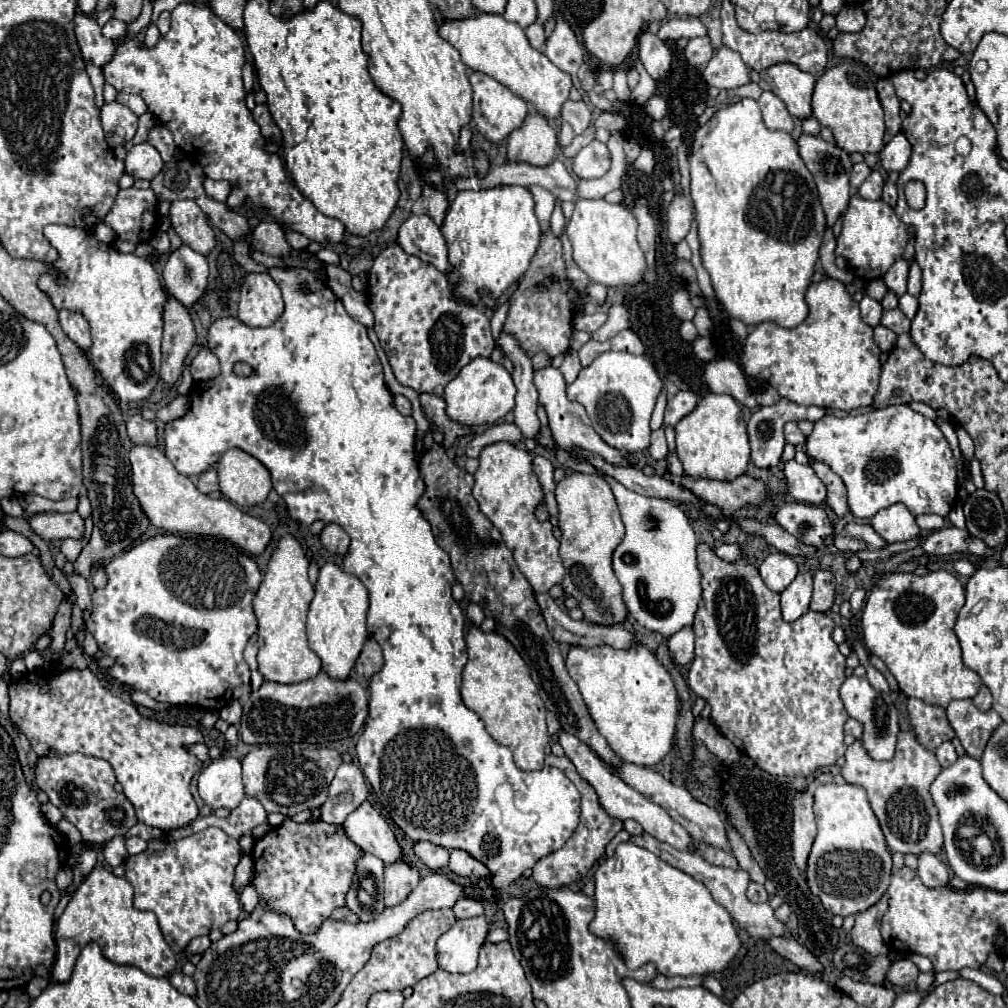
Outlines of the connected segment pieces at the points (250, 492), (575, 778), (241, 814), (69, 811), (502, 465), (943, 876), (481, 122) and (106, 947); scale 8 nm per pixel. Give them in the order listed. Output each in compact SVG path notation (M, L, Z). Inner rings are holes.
M231 448L221 456L217 474L223 496L243 508L263 502L271 490L267 468L239 448Z
M553 754L545 756L545 764L547 766L555 766L559 768L561 772L565 772L565 776L577 786L579 794L581 794L581 814L579 814L579 826L577 830L573 832L573 836L565 842L563 848L551 852L549 856L541 858L535 866L533 866L533 880L539 884L539 886L545 886L545 888L559 888L559 886L569 886L581 878L587 876L587 872L595 866L595 862L605 854L605 846L609 844L609 840L623 830L623 822L617 820L617 818L611 818L603 812L603 808L599 808L599 800L597 800L597 794L595 790L575 772L575 766L571 764L569 758L557 758Z
M245 796L243 802L227 818L217 818L217 816L199 818L199 820L195 820L179 830L169 832L169 838L179 840L179 838L185 838L185 836L191 836L191 834L203 830L205 826L217 826L217 828L223 828L223 832L235 840L239 840L243 836L251 836L253 840L257 840L253 836L253 828L263 826L263 824L269 824L265 808L259 804L259 800Z
M49 754L39 758L35 768L35 782L49 796L51 804L63 812L65 820L77 826L85 842L105 844L113 836L127 834L127 830L137 824L131 802L125 798L125 794L115 792L115 774L111 764L105 760L83 754ZM93 822L99 822L101 828L93 830Z
M509 442L485 446L479 454L473 498L501 532L503 542L513 552L515 564L535 592L549 592L551 586L563 582L565 570L559 558L559 540L555 540L549 522L537 522L535 518L535 506L543 500L543 490L531 468L531 454L525 448L517 448Z
M927 852L923 856L919 856L917 874L927 888L941 888L941 886L949 884L949 872L947 872L947 866L943 864L943 860L939 856L933 856Z
M473 72L469 76L471 88L473 88L473 120L477 124L477 130L491 142L503 142L515 128L519 128L529 112L529 106L523 98L513 94L505 84L497 82L491 76L485 76L483 72Z
M95 866L69 900L63 916L57 920L55 942L57 958L51 968L55 982L69 980L79 952L89 942L97 942L101 954L113 964L135 966L149 976L167 976L177 966L173 950L163 940L155 914L137 910L133 906L133 886L129 880L115 876L105 866Z

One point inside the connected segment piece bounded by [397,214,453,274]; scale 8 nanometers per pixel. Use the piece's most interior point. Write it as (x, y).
(418, 235)

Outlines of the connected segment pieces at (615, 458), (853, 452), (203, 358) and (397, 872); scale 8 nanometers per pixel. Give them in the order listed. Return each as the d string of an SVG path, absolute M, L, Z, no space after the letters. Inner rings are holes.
M547 366L547 368L537 370L533 382L535 382L537 392L539 392L539 404L541 404L541 406L545 408L545 412L547 412L551 434L553 434L553 438L557 440L557 444L559 444L561 448L565 448L565 450L571 450L573 446L585 448L585 450L591 450L591 452L601 454L607 462L613 462L613 464L619 464L619 466L629 466L627 458L625 458L619 450L607 446L607 444L601 440L601 436L593 430L591 420L589 420L585 408L583 408L581 404L571 402L571 400L567 398L567 394L565 394L565 378L563 378L563 374L559 372L559 368Z
M909 404L887 406L861 416L823 416L815 422L815 430L807 438L807 454L813 460L829 464L831 470L843 478L849 494L849 510L855 518L871 520L879 510L897 502L905 504L915 516L939 514L945 518L957 502L957 460L953 450L939 426L915 412Z
M201 348L199 354L193 358L189 370L193 380L211 380L219 374L219 360L211 350Z
M397 860L385 868L385 906L403 902L419 882L419 868L413 862Z

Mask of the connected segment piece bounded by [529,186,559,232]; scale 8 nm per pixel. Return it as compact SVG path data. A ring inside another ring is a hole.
M529 186L529 190L531 190L533 198L535 198L535 214L539 218L539 226L541 226L543 232L547 232L549 222L551 222L551 214L553 214L559 198L553 192L549 192L549 190L541 188L541 186Z

